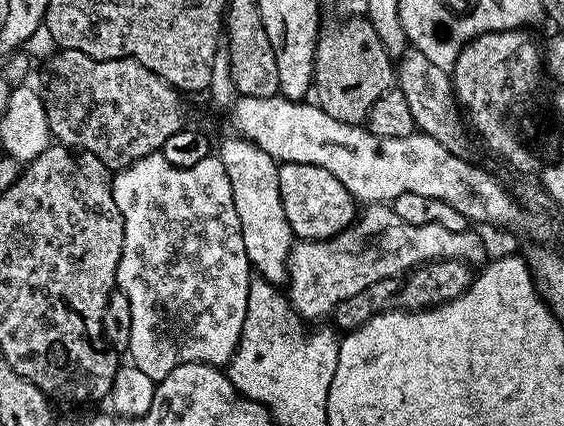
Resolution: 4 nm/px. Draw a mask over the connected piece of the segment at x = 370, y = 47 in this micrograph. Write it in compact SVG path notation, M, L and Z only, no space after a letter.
M345 16L334 26L326 25L317 40L313 65L315 102L327 116L356 126L364 123L379 100L395 86L395 62L385 51L379 32L365 16Z

